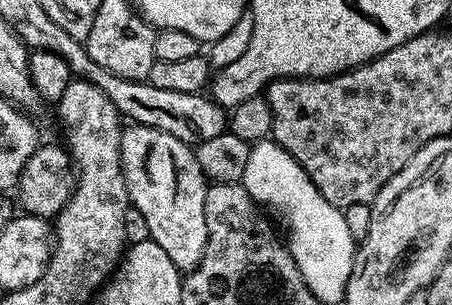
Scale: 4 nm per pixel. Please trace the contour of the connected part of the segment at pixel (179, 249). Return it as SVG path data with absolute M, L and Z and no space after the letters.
M130 123L121 133L121 169L130 205L147 221L149 239L163 246L177 269L194 268L207 246L207 181L196 151L167 130Z

